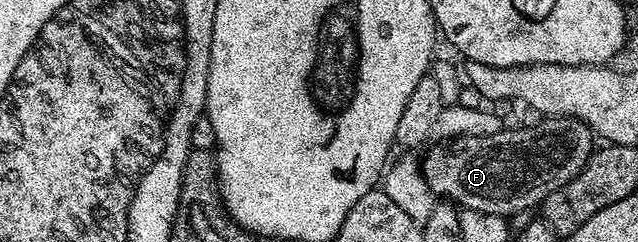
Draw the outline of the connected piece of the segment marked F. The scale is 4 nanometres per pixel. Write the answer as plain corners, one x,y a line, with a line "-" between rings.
550,116
539,120
536,126
523,126
520,130
504,128
495,135
453,138
446,144
437,144
441,146
435,146
427,155
422,155
423,181
427,182
434,195
443,200
450,199
462,209
512,216
530,206
538,207
550,194
557,192
557,188
576,178
593,153
591,138
593,131
579,119

